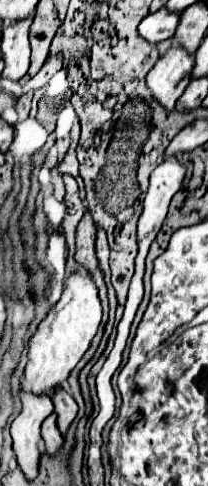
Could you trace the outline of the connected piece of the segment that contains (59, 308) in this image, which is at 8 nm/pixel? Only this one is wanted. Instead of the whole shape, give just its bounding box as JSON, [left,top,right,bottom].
[23,268,101,396]

